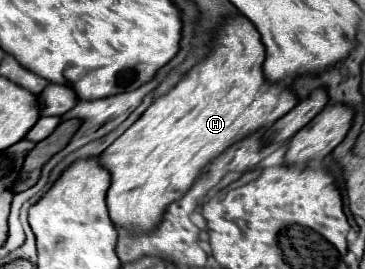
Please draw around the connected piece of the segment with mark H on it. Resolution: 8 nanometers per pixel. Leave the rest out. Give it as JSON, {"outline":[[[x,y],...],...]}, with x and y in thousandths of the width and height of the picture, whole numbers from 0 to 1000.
{"outline":[[[666,59],[616,74],[595,112],[595,149],[584,156],[573,216],[518,260],[518,275],[468,342],[425,372],[386,446],[370,454],[271,580],[271,610],[304,647],[293,773],[321,848],[353,862],[419,862],[436,840],[458,766],[501,736],[534,669],[567,639],[567,617],[600,572],[611,572],[611,558],[627,558],[644,528],[660,528],[666,513],[753,461],[759,439],[786,424],[819,379],[814,357],[775,312],[732,312],[715,260],[721,223],[726,178],[699,97]]]}

